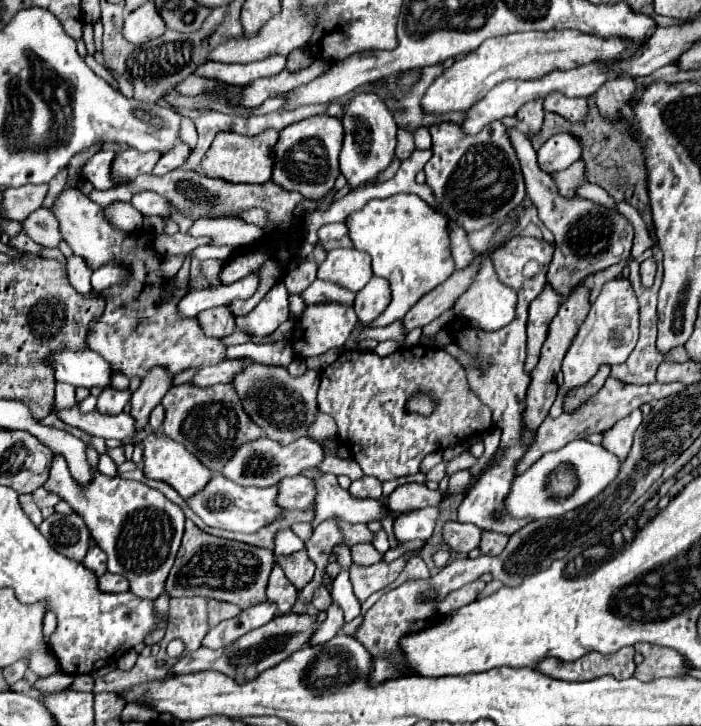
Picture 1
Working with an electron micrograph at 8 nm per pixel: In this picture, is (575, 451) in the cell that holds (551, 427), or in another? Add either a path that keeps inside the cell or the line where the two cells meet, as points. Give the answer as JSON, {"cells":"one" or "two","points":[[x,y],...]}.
{"cells":"two","points":[[522,471],[531,468],[532,464],[535,464],[547,453],[555,452],[574,440],[586,439]]}

